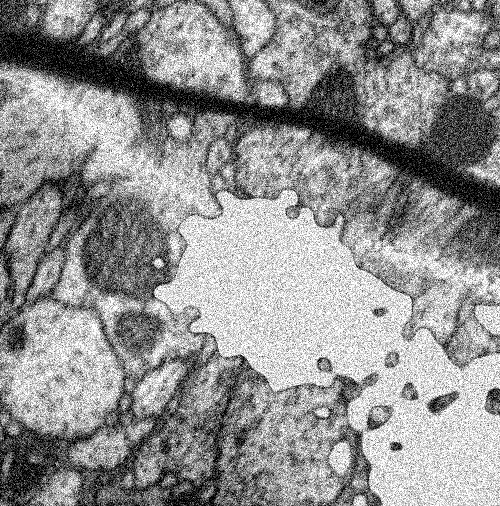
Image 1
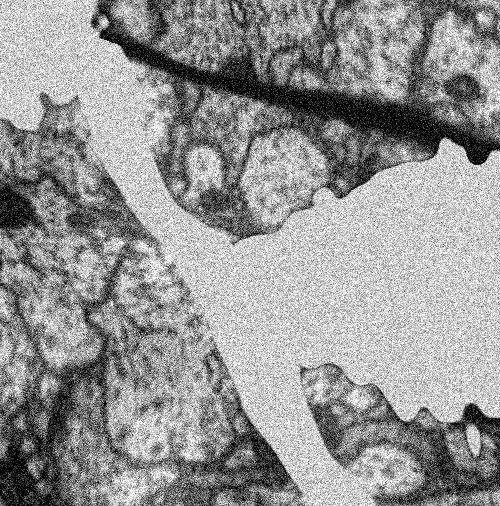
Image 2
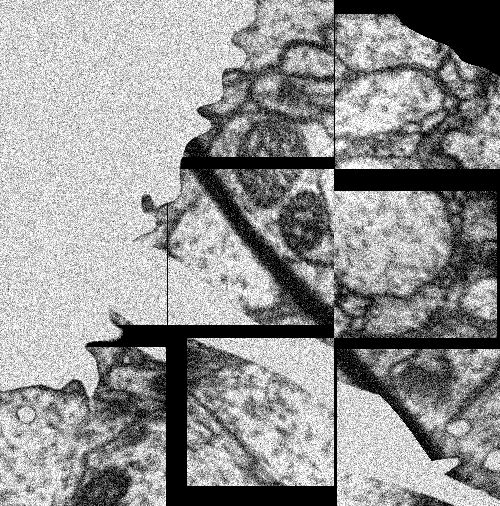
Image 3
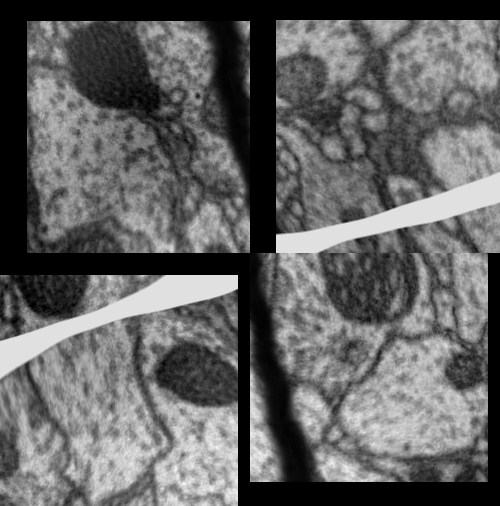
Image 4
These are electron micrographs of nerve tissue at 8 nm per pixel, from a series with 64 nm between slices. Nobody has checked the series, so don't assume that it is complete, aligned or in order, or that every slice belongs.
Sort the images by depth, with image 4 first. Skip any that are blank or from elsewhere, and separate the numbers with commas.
4, 1, 3, 2

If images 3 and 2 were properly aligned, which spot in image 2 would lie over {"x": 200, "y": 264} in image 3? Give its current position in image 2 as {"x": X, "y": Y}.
{"x": 256, "y": 180}

